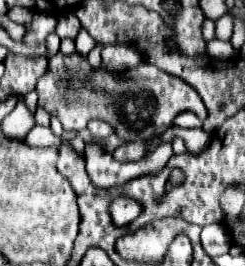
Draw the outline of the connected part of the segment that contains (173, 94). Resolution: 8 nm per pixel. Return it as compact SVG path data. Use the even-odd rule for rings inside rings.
M77 51L71 55L63 55L63 53L53 55L49 59L49 65L43 77L37 81L37 87L35 87L39 95L39 105L49 113L57 113L65 131L81 131L87 127L89 119L101 119L115 129L115 135L119 139L145 141L151 135L163 133L173 123L173 119L183 111L197 113L201 121L207 119L207 107L201 101L199 93L189 83L157 69L147 61L145 61L145 91L139 91L139 93L123 91L127 87L125 85L127 81L123 79L125 75L117 77L113 85L105 85L105 79L103 79L105 71L91 71L87 65L79 67L79 63L89 63L89 61L85 55ZM87 81L93 81L93 85L97 87L87 85Z

